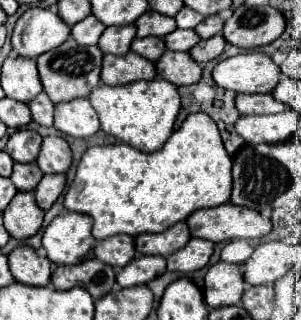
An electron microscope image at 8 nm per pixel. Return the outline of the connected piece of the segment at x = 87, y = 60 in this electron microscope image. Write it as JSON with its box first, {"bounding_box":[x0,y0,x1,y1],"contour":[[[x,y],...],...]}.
{"bounding_box":[38,37,102,103],"contour":[[[72,37],[66,39],[60,47],[46,51],[40,55],[38,61],[38,73],[44,85],[46,95],[52,99],[52,103],[72,101],[78,97],[88,97],[90,91],[100,83],[100,69],[102,69],[102,49],[98,45],[78,45]]]}

